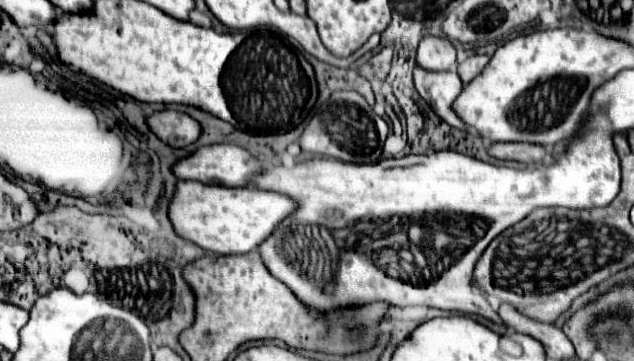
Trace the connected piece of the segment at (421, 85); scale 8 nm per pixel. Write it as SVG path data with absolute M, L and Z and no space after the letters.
M415 68L415 88L423 100L433 108L433 112L445 120L449 126L467 130L467 124L455 114L453 102L463 90L463 82L455 70L451 72L427 72L423 68Z

